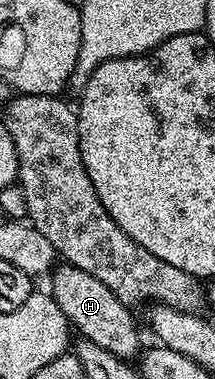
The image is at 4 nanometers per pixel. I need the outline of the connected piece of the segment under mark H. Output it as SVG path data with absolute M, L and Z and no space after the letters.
M65 262L53 269L49 280L48 291L56 306L64 310L66 320L75 333L82 332L78 334L96 342L96 346L104 346L104 350L116 354L116 358L121 360L133 361L139 355L138 324L130 313L133 311L124 302L120 302L120 298L116 298L116 294L112 294L112 290L104 286L104 282Z

